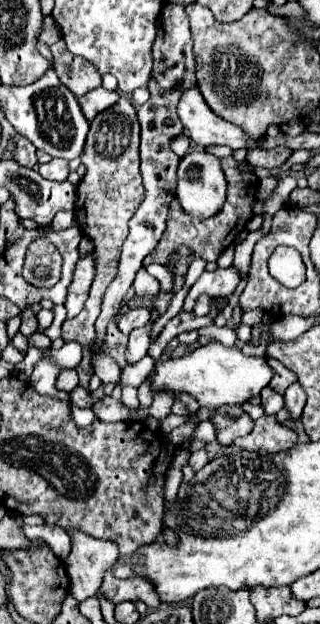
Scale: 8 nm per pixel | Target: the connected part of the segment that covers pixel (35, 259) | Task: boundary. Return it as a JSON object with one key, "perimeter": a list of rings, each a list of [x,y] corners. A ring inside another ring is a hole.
{"perimeter":[[[38,238],[28,246],[22,275],[27,282],[37,287],[52,288],[61,276],[62,256],[48,238]],[[36,266],[50,268],[50,278],[34,278]]]}

